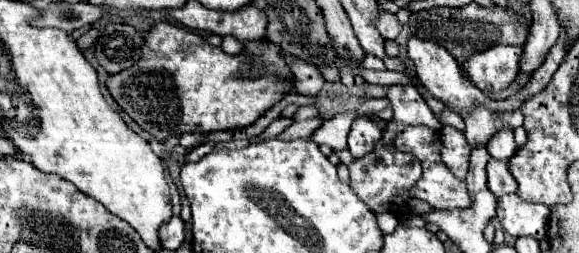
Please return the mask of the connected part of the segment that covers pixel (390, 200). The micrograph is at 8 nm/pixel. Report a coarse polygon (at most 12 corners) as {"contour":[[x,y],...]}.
{"contour":[[378,143],[354,159],[350,187],[378,211],[408,217],[420,161]]}

